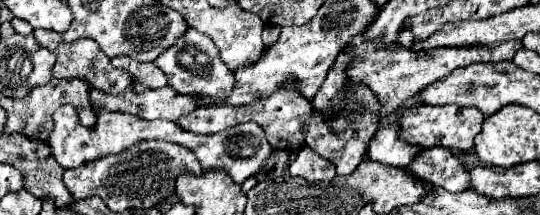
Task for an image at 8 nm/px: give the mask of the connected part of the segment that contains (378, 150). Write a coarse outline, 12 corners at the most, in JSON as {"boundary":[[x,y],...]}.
{"boundary":[[398,124],[380,128],[368,146],[374,162],[410,166],[420,146],[400,138]]}

